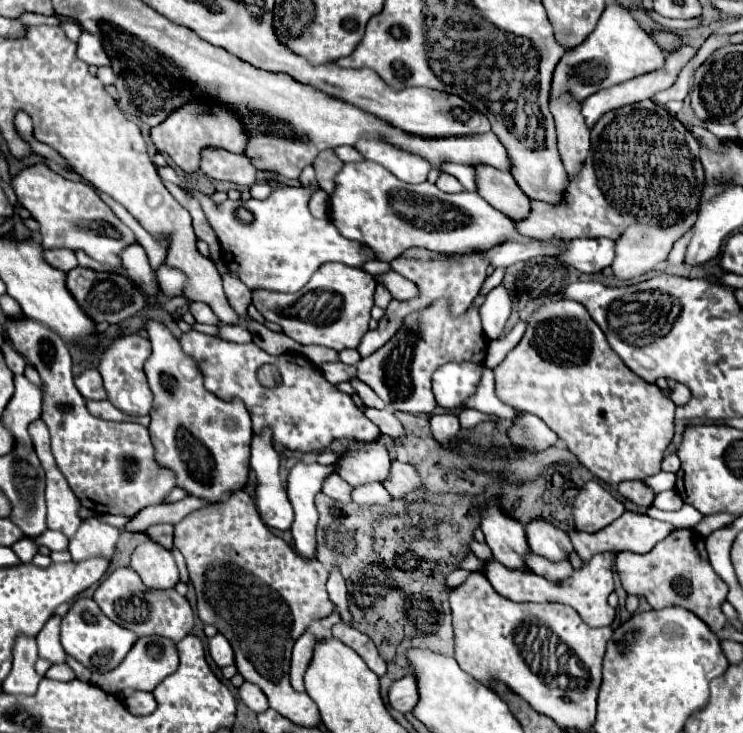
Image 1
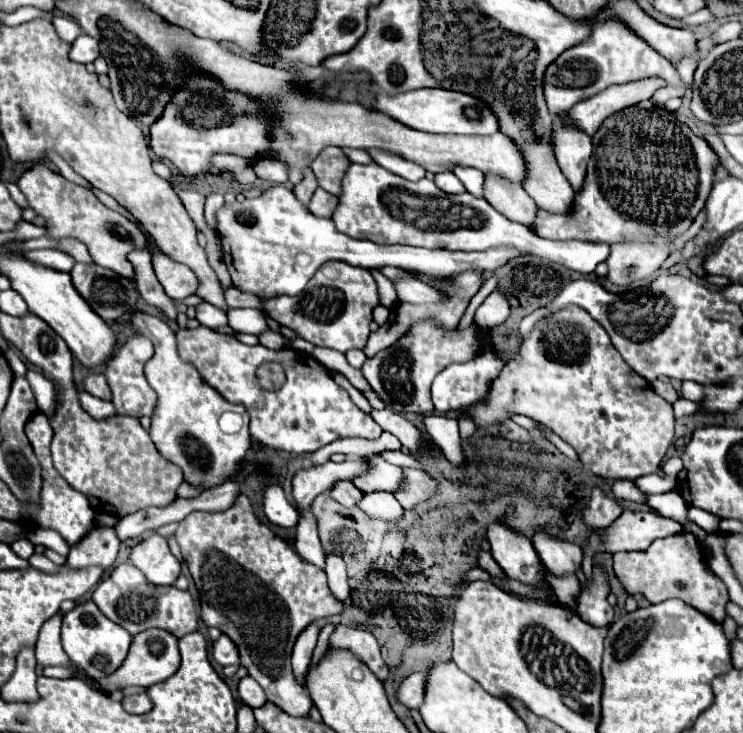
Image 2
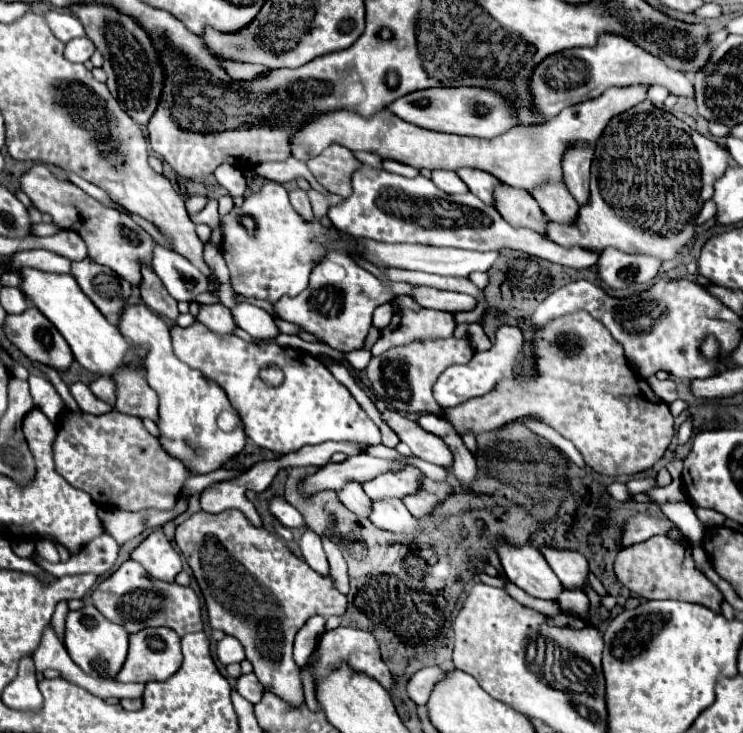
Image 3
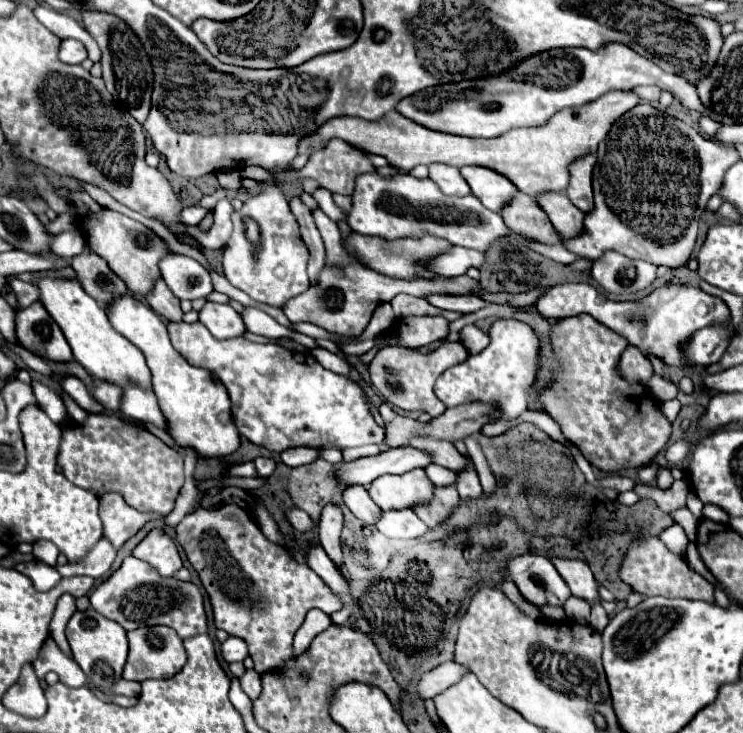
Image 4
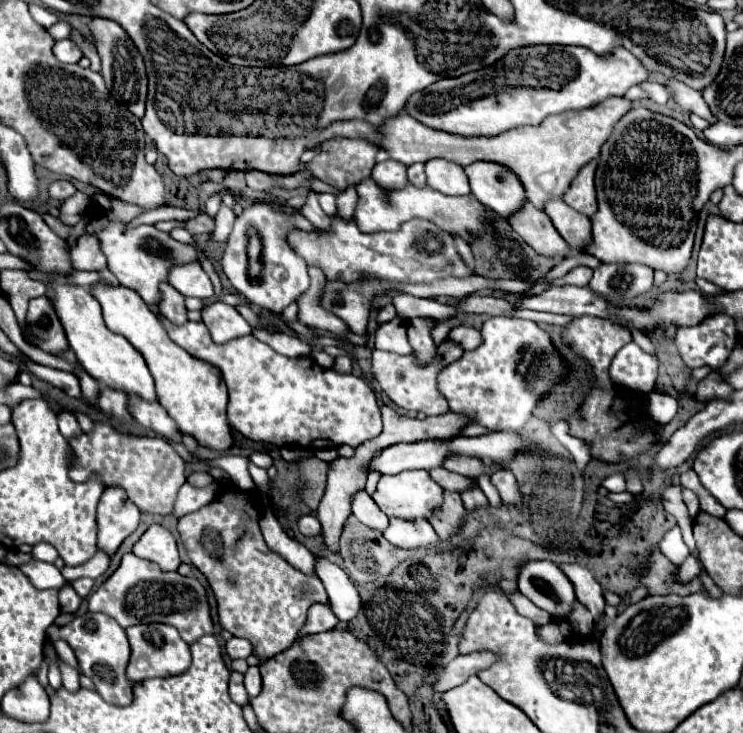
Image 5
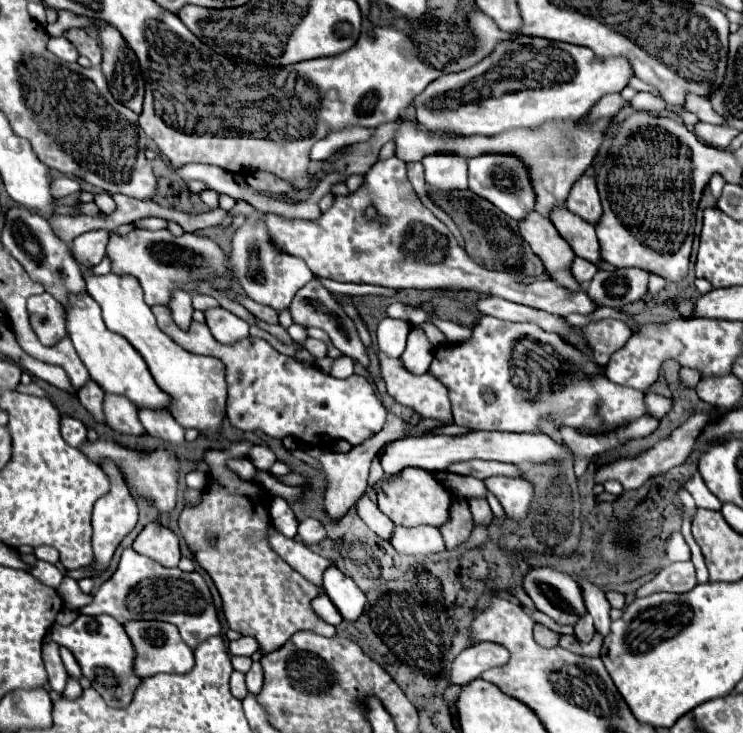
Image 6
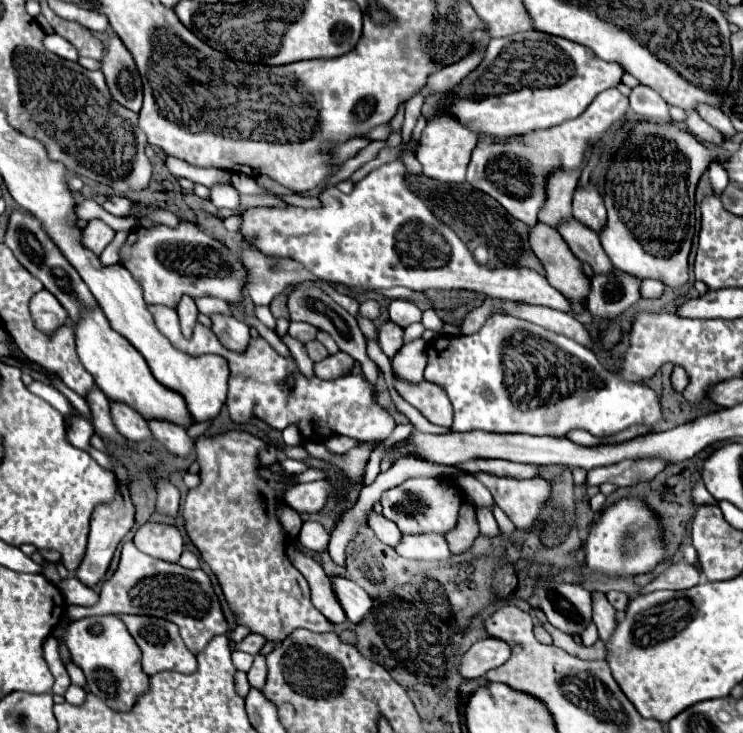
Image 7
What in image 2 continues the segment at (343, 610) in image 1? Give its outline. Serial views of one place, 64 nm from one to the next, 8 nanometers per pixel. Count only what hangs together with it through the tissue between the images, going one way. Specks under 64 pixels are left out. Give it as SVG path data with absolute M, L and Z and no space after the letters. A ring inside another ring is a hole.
M330 554L326 558L326 568L324 572L328 574L328 588L332 592L332 596L336 600L346 600L350 596L350 588L348 588L348 578L346 578L346 564L340 556Z

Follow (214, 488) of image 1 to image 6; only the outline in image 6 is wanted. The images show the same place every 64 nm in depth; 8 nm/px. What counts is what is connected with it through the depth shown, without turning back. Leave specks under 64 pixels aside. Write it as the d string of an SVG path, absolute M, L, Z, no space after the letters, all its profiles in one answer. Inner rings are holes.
M82 268L88 294L100 304L102 318L108 330L124 336L146 360L156 384L170 396L170 414L182 428L196 428L204 436L218 434L222 420L226 418L227 383L224 366L210 356L196 356L174 344L156 324L156 318L148 304L144 304L140 284L132 276L94 276L90 268Z

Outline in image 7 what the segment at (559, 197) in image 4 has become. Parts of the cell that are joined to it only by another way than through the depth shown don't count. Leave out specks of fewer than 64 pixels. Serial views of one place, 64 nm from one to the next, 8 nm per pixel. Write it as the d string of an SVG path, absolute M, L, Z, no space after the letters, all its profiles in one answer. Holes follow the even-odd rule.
M568 218L560 220L558 232L568 242L574 256L578 256L578 260L582 262L588 262L594 268L594 274L604 274L612 270L612 262L602 250L598 234L592 232L588 226L578 222L576 218Z

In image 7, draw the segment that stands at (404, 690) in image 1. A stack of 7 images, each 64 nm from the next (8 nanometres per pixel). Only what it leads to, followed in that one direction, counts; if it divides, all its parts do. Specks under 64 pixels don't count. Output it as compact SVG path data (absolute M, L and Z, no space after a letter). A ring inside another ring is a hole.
M484 638L472 644L460 660L460 676L466 680L482 678L488 670L502 666L510 658L510 648L496 638Z

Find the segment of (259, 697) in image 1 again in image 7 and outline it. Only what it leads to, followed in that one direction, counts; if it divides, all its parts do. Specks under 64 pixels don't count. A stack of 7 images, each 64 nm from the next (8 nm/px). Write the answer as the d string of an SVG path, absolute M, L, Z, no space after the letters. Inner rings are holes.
M254 656L254 664L248 670L248 682L252 688L262 688L264 686L264 676L268 674L268 668L264 664L264 656Z

